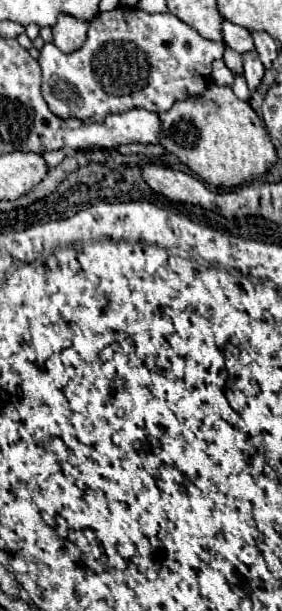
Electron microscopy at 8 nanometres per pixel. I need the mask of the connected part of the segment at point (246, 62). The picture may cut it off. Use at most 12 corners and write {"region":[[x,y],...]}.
{"region":[[255,51],[243,53],[243,75],[257,89],[265,67]]}

